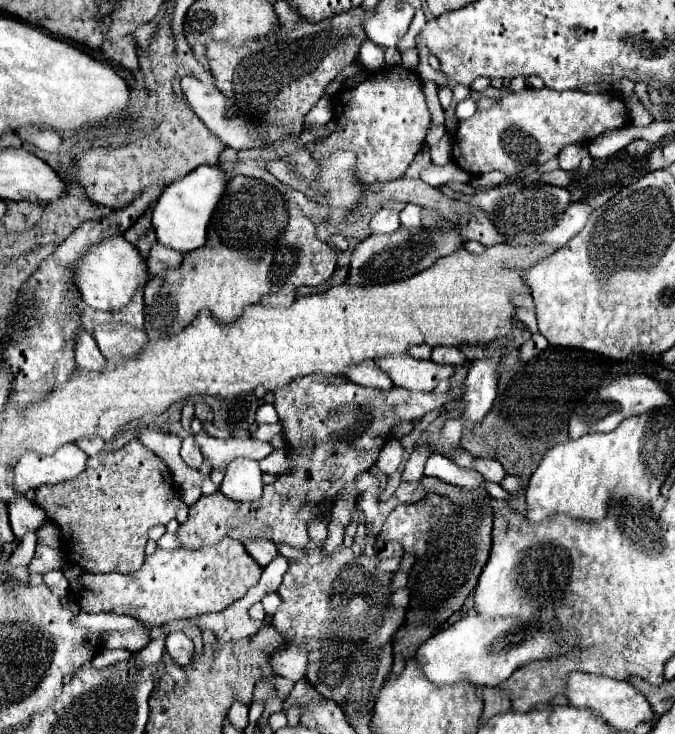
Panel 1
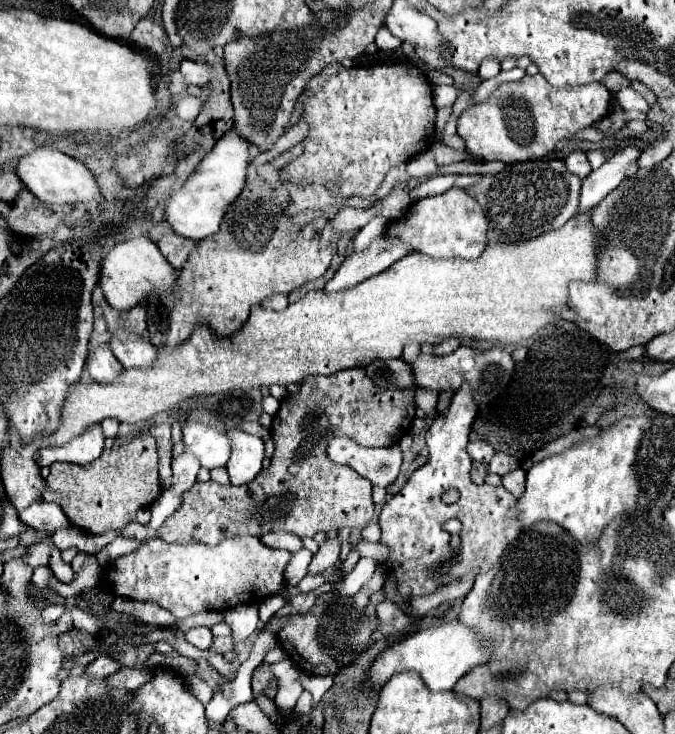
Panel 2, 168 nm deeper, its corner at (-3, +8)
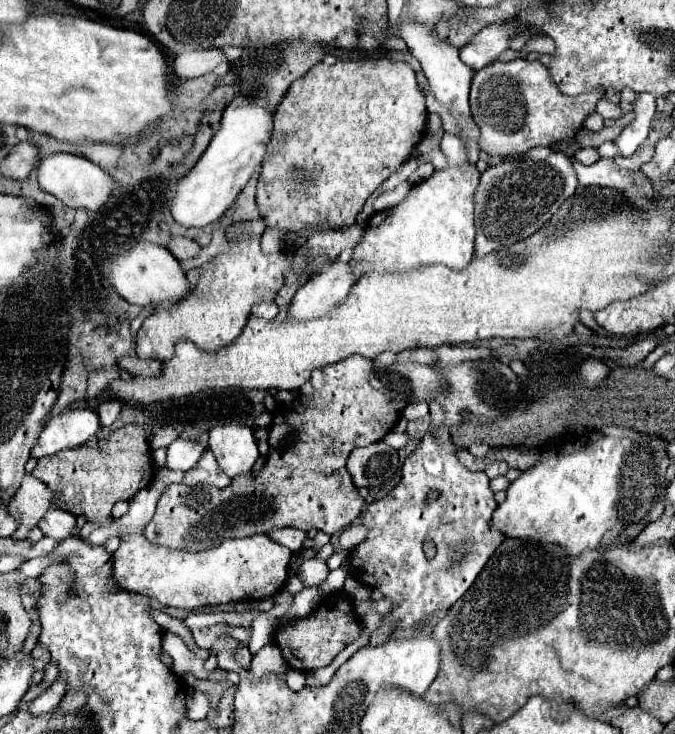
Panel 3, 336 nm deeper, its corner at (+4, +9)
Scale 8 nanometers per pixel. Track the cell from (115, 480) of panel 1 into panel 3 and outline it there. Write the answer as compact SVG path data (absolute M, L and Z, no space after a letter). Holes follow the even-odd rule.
M126 424L114 430L108 438L90 440L80 448L62 450L52 458L38 460L36 470L32 472L38 480L48 484L52 494L62 490L62 496L70 498L54 498L54 506L68 510L76 516L84 514L90 522L102 524L110 518L110 510L118 500L132 500L134 494L146 488L152 480L152 456L150 444L146 440L146 432L142 426ZM40 470L48 476L40 476Z

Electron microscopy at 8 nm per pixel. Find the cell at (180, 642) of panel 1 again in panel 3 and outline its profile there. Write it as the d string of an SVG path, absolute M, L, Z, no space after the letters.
M216 624L216 626L210 626L210 628L198 628L194 630L194 642L196 646L200 648L212 648L212 644L220 638L224 638L228 634L230 626L228 624Z

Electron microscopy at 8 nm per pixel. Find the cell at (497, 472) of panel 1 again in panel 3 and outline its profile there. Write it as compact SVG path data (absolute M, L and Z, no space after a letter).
M496 460L496 462L492 462L492 464L486 466L486 474L488 474L490 478L498 478L498 476L506 474L508 470L510 470L508 462L502 462L502 460Z

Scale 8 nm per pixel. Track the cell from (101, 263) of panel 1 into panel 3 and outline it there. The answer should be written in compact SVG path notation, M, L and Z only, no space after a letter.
M138 242L134 248L120 254L112 264L110 284L124 300L128 300L130 304L138 304L142 308L172 298L186 298L190 292L190 284L180 262L168 252L168 248L156 246L152 242Z

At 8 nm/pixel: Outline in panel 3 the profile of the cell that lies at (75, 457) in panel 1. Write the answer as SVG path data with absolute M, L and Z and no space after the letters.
M76 408L62 412L46 422L38 442L32 448L32 458L52 456L66 448L86 444L100 428L98 414L88 408Z

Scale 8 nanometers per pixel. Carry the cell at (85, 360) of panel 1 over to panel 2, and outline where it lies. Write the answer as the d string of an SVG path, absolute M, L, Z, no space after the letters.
M109 345L93 347L85 367L87 367L93 381L107 381L107 383L113 381L119 375L119 371L123 369L123 365L119 365L115 355L111 353Z

